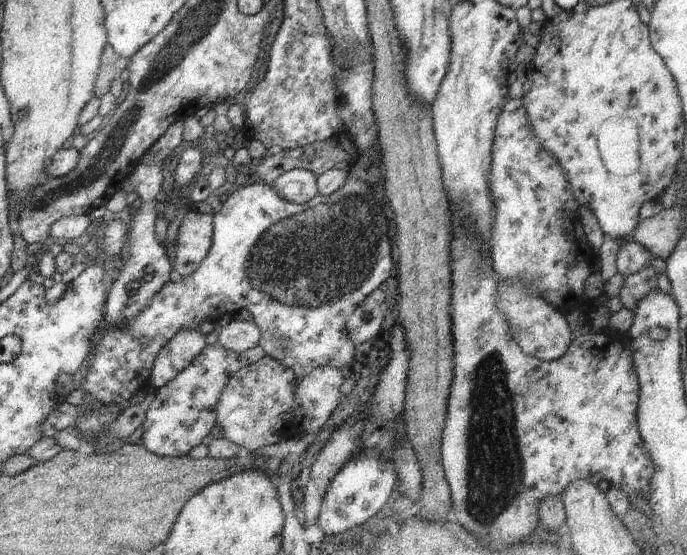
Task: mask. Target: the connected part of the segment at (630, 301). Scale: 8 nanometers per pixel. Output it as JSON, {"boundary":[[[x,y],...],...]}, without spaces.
{"boundary":[[[652,266],[624,277],[624,284],[619,295],[622,306],[634,312],[638,302],[649,292],[658,289],[657,278],[658,273],[654,271]]]}

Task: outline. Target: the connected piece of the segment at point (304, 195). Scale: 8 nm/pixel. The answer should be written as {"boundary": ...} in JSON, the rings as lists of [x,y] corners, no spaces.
{"boundary":[[[294,169],[283,174],[274,187],[289,201],[295,203],[310,203],[321,193],[319,176],[306,169]]]}

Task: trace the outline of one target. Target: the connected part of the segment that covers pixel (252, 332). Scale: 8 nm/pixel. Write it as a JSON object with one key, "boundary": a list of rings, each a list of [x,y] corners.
{"boundary":[[[234,321],[225,327],[218,326],[219,341],[227,349],[237,355],[240,352],[248,352],[250,348],[256,348],[264,338],[263,330],[258,324],[249,321]]]}

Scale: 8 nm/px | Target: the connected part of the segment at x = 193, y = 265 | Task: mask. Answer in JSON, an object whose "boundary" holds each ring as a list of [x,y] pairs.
{"boundary":[[[188,211],[177,238],[176,273],[184,279],[200,270],[215,245],[215,218],[212,213]]]}

